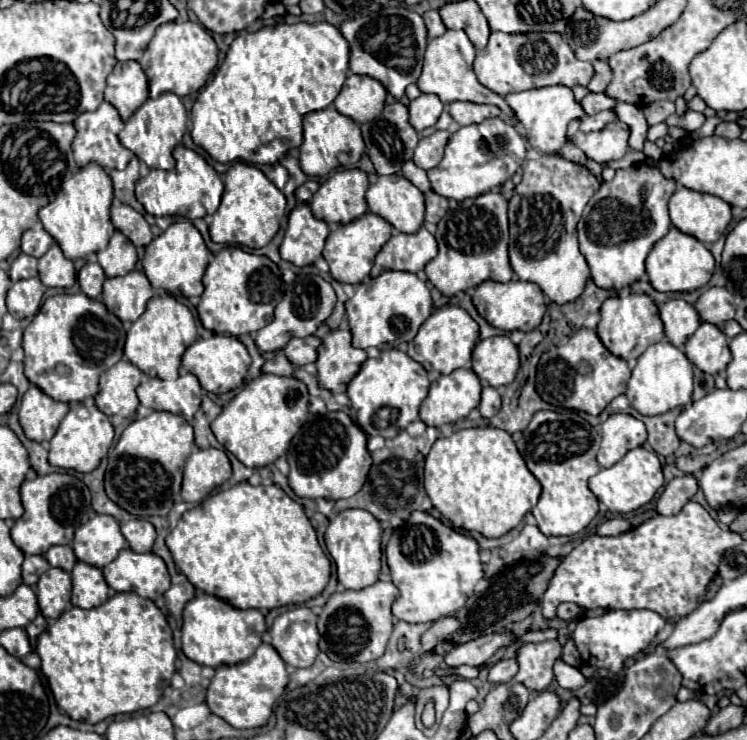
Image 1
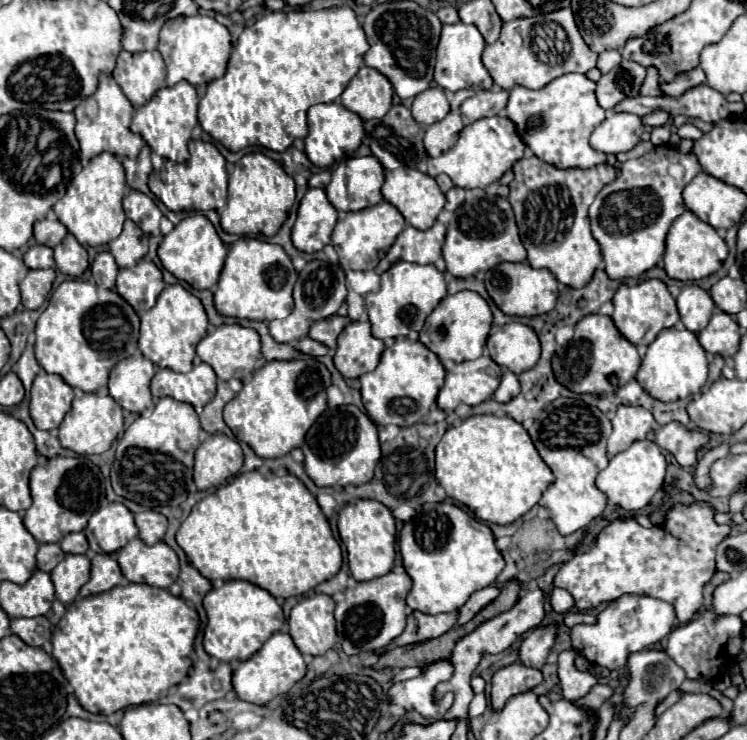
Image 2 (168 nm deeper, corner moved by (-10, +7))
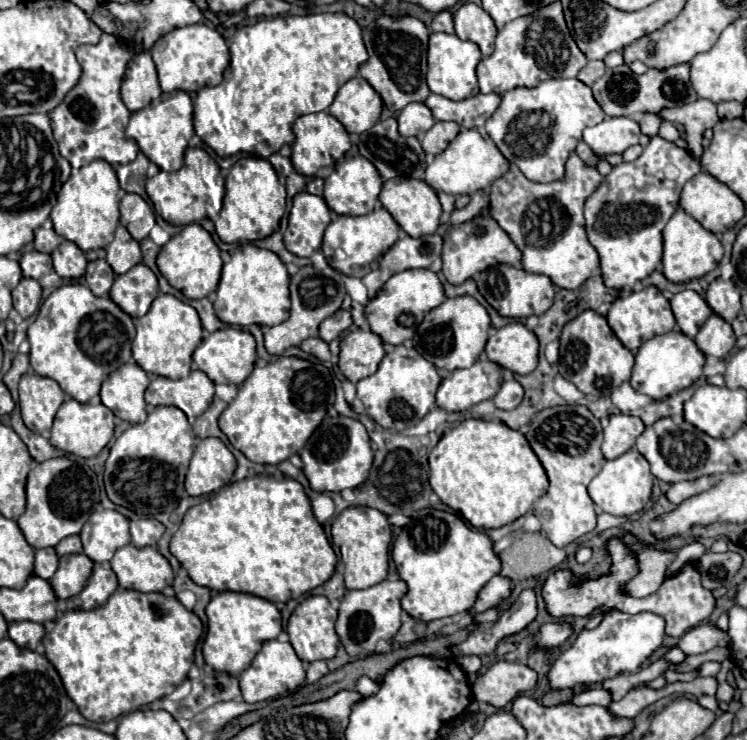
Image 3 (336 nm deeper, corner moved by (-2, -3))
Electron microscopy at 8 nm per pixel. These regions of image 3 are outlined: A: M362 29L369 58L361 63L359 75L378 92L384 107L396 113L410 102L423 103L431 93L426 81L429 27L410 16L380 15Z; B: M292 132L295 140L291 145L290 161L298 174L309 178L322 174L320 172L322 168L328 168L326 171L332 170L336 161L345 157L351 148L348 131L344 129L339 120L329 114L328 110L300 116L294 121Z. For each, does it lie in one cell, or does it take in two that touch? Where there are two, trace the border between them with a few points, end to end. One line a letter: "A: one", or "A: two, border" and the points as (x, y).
A: one
B: one

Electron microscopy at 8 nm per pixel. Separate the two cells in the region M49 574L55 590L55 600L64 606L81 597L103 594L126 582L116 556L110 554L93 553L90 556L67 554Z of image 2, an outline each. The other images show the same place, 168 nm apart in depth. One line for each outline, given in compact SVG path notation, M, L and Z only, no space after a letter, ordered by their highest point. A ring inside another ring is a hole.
M93 553L90 554L89 560L91 562L89 580L81 588L79 598L103 594L126 582L116 556Z
M65 555L49 573L55 590L55 600L64 606L78 600L81 588L89 580L90 567L88 555Z

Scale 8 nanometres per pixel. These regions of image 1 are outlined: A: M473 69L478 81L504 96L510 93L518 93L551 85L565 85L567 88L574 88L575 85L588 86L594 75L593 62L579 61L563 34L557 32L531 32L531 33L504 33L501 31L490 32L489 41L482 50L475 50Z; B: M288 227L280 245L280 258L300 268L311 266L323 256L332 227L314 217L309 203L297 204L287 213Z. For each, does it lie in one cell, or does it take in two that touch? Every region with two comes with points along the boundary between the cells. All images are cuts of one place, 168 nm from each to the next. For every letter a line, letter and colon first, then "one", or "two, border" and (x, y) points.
A: one
B: one

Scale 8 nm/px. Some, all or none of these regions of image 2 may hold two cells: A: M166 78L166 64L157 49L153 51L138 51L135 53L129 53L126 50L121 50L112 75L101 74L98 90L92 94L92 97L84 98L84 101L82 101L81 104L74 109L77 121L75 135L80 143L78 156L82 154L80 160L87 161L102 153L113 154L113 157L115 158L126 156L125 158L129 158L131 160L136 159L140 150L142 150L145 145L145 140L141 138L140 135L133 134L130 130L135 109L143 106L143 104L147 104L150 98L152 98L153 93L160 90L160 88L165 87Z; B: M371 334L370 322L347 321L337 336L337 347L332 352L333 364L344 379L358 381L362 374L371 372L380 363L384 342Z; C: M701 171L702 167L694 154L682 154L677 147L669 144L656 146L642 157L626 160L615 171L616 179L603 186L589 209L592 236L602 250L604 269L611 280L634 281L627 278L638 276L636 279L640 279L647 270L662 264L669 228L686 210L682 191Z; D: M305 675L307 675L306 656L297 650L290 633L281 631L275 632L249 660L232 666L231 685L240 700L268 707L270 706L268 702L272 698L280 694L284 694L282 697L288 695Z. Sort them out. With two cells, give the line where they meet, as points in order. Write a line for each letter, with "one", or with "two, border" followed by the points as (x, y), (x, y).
A: two, border (112, 75), (111, 77), (134, 109)
B: one
C: one
D: one

